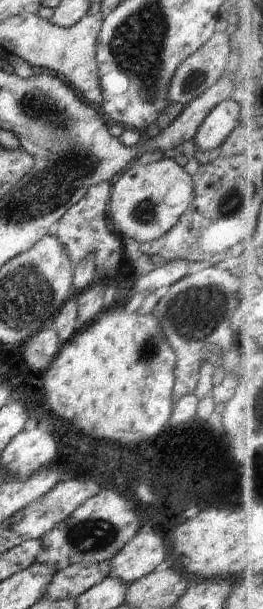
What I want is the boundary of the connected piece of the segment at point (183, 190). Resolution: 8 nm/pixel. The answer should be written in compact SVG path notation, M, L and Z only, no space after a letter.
M163 158L144 166L134 165L111 183L109 218L121 238L153 242L166 235L193 202L192 176L173 159Z

